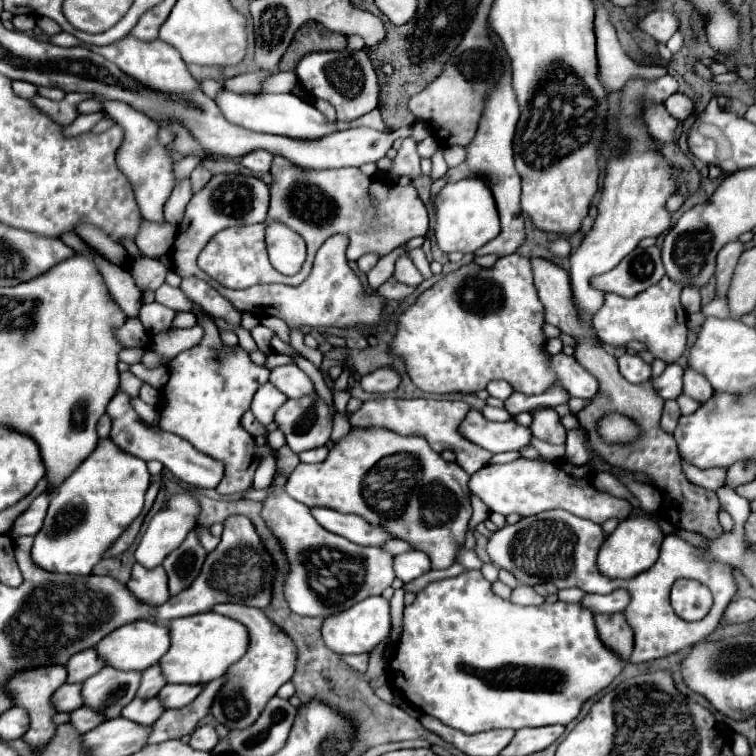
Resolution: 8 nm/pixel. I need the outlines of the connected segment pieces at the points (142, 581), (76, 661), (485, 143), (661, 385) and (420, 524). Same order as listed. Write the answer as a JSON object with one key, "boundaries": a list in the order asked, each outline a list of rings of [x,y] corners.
{"boundaries":[[[[141,564],[133,566],[133,574],[127,582],[127,588],[145,604],[159,606],[171,598],[167,588],[167,574],[163,566],[145,570]]],[[[95,648],[83,650],[83,652],[75,654],[75,658],[71,658],[71,662],[67,662],[67,672],[69,672],[67,682],[85,682],[93,674],[97,674],[103,666],[105,666],[105,660],[99,658]]],[[[507,68],[507,74],[503,74],[503,82],[499,82],[499,86],[495,86],[495,92],[491,92],[491,98],[487,98],[487,108],[483,110],[477,136],[467,146],[467,160],[447,172],[449,182],[455,182],[459,178],[469,178],[469,176],[481,176],[493,192],[497,212],[501,218],[501,232],[497,238],[493,238],[483,248],[479,248],[475,252],[477,256],[483,256],[483,254],[495,254],[499,258],[509,256],[509,254],[515,254],[517,248],[525,242],[525,218],[519,206],[519,174],[515,170],[513,150],[511,150],[517,120],[519,120],[519,108],[515,102],[515,92],[511,90],[511,70]]],[[[669,364],[665,374],[655,378],[655,390],[663,400],[675,400],[683,392],[683,368],[679,364]]],[[[351,428],[335,446],[329,456],[319,464],[299,464],[289,480],[287,494],[311,508],[333,508],[339,512],[351,512],[363,516],[369,524],[383,528],[395,538],[405,540],[415,550],[425,552],[431,558],[431,568],[445,570],[457,560],[459,548],[465,544],[465,534],[471,520],[469,502],[469,474],[457,462],[445,462],[437,452],[431,450],[421,436],[401,436],[389,428]]]]}

